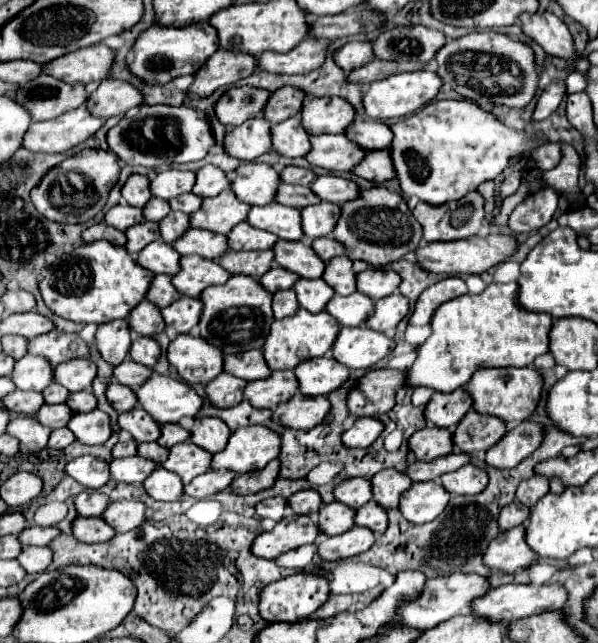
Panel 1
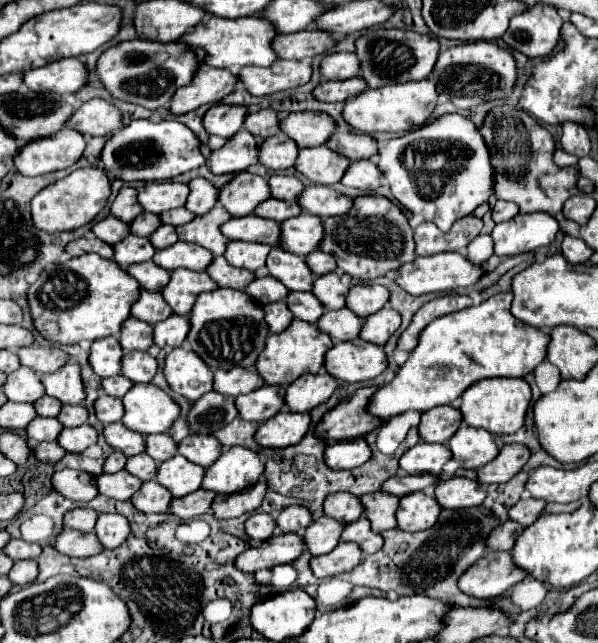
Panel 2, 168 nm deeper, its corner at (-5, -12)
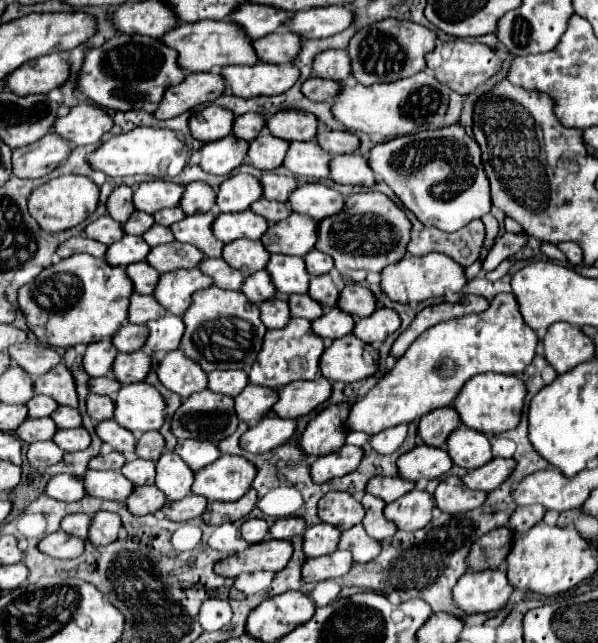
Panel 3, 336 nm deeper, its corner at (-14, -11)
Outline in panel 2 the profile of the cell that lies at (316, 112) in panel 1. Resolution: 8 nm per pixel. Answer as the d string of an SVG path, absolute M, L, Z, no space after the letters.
M297 112L281 120L281 132L297 142L299 148L323 146L337 124L325 112Z

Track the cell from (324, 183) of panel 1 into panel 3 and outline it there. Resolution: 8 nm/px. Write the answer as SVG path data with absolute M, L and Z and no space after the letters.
M304 183L296 187L296 191L292 191L292 195L288 197L288 205L292 211L320 221L328 215L340 213L344 207L344 197L322 183Z

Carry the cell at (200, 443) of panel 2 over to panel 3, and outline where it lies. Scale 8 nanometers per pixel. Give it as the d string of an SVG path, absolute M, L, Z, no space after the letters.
M198 439L178 441L178 445L174 447L174 453L180 455L192 471L206 467L220 457L220 449L212 441L198 441Z

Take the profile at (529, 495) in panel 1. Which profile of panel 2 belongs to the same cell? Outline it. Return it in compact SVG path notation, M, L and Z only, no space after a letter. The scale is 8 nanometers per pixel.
M527 498L527 500L519 500L511 510L509 510L509 518L527 526L533 524L541 514L543 514L545 502L543 500L535 500L535 498Z

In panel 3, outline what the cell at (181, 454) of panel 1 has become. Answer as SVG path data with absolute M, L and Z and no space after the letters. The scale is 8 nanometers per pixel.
M164 451L156 461L156 487L168 501L184 499L190 493L194 471L172 451Z

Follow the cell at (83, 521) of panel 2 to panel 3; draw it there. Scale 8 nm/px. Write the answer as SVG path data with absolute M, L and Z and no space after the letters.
M74 513L74 515L68 515L68 517L62 519L60 529L62 529L64 533L68 533L68 535L86 539L88 525L90 525L90 515L86 515L86 513Z

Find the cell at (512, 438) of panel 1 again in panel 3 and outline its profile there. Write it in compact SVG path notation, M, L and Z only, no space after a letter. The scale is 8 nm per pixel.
M492 459L490 463L482 465L480 469L474 469L472 473L466 473L462 479L464 479L464 485L470 487L470 489L480 489L480 491L494 491L510 473L512 469L516 467L514 459Z

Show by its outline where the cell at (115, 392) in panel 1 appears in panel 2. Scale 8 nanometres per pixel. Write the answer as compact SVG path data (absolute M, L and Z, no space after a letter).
M101 394L95 402L95 414L103 424L119 422L123 418L123 402L119 398L111 398L107 394Z

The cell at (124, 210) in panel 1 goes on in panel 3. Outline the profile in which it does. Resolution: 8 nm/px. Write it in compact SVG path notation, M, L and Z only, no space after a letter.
M102 215L96 221L88 223L84 227L84 233L86 233L88 239L94 239L94 241L104 243L104 245L114 243L114 241L122 239L122 235L124 235L122 225L118 221L114 221L112 217L108 217L108 215Z

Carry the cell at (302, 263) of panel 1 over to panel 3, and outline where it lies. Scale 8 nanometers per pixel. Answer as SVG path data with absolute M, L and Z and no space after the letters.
M270 255L266 263L266 271L272 277L276 291L280 295L292 293L306 293L310 285L310 275L306 271L302 257L288 257L288 255Z

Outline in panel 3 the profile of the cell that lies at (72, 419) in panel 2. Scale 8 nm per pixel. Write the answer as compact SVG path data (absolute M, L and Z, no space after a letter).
M58 407L50 417L52 417L52 421L56 423L58 429L80 427L82 425L82 417L80 417L78 409L72 409L72 407Z

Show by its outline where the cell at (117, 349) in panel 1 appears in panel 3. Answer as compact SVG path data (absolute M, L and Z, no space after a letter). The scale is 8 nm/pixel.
M102 339L98 343L92 343L86 347L86 353L82 357L82 367L90 377L110 375L116 353L118 351L110 339Z

